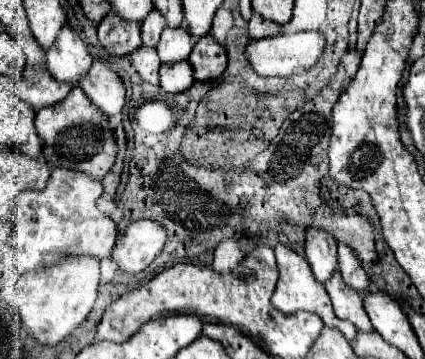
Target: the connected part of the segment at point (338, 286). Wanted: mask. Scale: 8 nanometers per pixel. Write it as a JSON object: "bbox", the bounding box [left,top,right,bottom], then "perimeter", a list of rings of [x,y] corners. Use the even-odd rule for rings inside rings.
{"bbox":[326,272,374,332],"perimeter":[[[336,272],[336,278],[332,278],[332,282],[328,282],[326,292],[334,304],[334,314],[342,320],[350,320],[360,332],[372,332],[374,326],[370,324],[370,318],[364,310],[364,302],[360,302],[360,298],[356,298],[356,294],[352,294],[352,290],[348,290],[348,286],[344,286],[344,280],[340,278],[340,274]]]}

